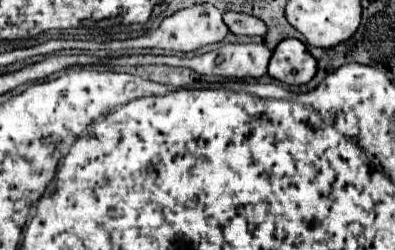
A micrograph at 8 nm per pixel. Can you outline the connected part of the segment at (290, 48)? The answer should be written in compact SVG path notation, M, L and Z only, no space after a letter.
M283 39L269 61L269 75L287 85L305 85L317 73L317 61L299 39Z

